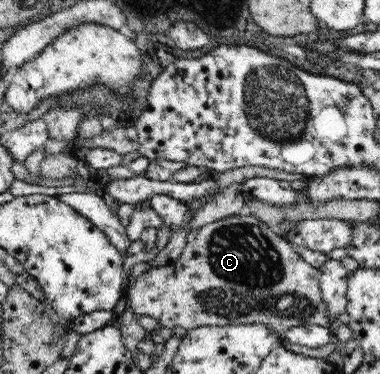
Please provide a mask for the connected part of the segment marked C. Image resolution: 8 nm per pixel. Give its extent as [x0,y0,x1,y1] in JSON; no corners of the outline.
[125,211,337,336]

